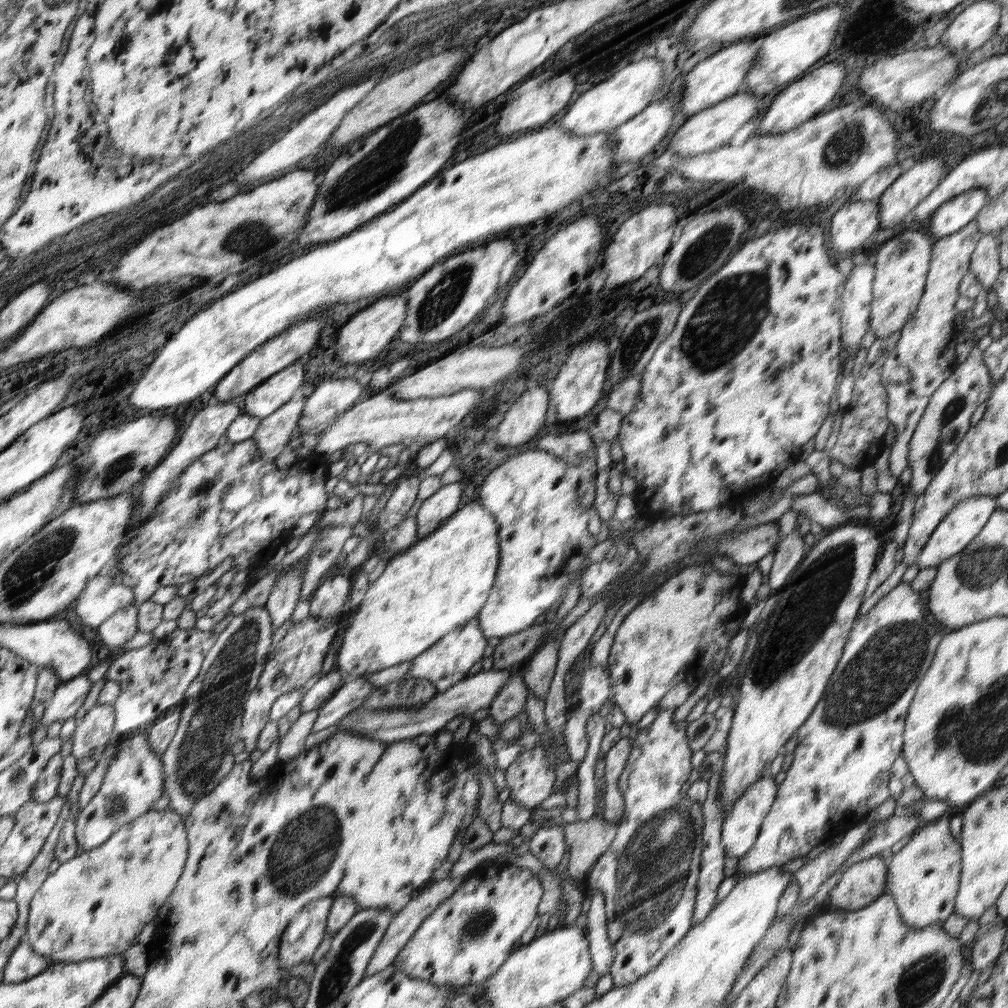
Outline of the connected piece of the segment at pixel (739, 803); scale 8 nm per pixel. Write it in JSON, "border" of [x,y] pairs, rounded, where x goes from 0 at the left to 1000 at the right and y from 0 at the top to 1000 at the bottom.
{"border":[[[766,770],[756,771],[727,798],[715,823],[715,836],[721,849],[734,851],[745,842],[769,795],[772,781]]]}

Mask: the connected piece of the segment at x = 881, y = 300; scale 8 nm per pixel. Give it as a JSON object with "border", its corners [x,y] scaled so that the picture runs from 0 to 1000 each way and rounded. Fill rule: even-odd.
{"border":[[[904,225],[881,237],[870,249],[869,256],[861,256],[868,265],[862,325],[870,335],[881,335],[892,329],[910,307],[918,288],[926,241],[925,236]]]}

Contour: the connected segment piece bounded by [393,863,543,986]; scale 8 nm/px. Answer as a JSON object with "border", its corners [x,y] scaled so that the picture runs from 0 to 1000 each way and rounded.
{"border":[[[501,856],[493,864],[482,866],[482,873],[474,876],[472,866],[465,869],[450,887],[437,896],[407,930],[404,938],[396,944],[390,957],[407,970],[428,974],[435,978],[480,976],[515,938],[516,930],[534,906],[538,891],[536,871],[528,863]]]}

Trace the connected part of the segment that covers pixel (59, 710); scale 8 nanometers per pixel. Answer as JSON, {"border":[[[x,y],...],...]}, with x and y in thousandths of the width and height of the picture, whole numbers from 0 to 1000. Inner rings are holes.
{"border":[[[85,668],[61,677],[53,691],[45,698],[43,710],[39,715],[35,716],[31,727],[35,726],[38,718],[43,718],[48,723],[55,714],[71,713],[77,702],[85,694],[91,680],[91,676],[87,674]]]}

